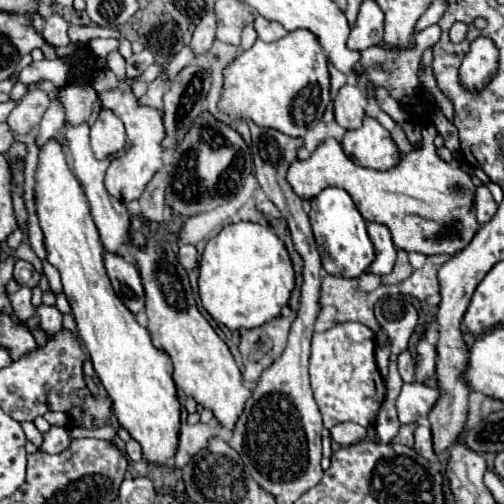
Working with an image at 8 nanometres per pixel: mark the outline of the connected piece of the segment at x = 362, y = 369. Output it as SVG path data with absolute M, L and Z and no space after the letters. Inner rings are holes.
M338 323L324 333L314 333L310 355L310 387L324 417L324 427L330 429L338 423L358 423L370 427L376 421L378 409L384 401L386 385L376 367L376 337L374 331L362 323ZM378 373L378 391L374 377Z

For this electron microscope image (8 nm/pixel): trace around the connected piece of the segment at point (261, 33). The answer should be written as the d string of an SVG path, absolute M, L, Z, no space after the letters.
M256 15L254 29L256 29L258 37L260 37L262 41L266 41L266 43L278 41L278 39L282 39L282 37L288 35L288 31L286 31L282 25L278 25L276 21L268 21L268 19L264 19L262 15Z

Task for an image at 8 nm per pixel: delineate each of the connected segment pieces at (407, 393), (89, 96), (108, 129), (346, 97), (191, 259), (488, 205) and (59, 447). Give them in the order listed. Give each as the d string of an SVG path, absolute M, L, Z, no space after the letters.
M404 383L402 391L396 399L398 419L400 423L416 423L422 417L428 417L430 409L436 405L440 397L440 391L434 387L428 387L424 383Z
M74 83L66 89L60 89L58 99L64 105L66 121L70 121L70 125L80 125L82 121L88 121L96 97L98 95L92 89L92 85L86 85L86 83L84 85Z
M100 111L96 123L90 129L90 143L92 151L98 159L114 157L118 151L122 151L126 141L124 125L112 111Z
M346 83L334 99L334 115L338 125L344 129L358 129L364 121L366 101L366 93L362 93L356 83Z
M184 245L184 247L180 247L180 251L178 251L178 263L186 269L186 271L190 271L190 269L194 269L198 263L196 263L196 247L194 245Z
M486 185L478 187L478 191L476 191L476 217L478 217L478 225L482 227L484 223L488 223L494 217L496 209L498 209L498 205L492 199L488 187Z
M52 427L46 435L44 435L44 443L42 443L42 451L46 453L62 453L70 447L70 435L66 431L66 427Z

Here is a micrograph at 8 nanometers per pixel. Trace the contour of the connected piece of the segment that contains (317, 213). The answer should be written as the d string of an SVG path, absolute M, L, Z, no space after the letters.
M328 187L322 193L318 193L318 197L314 197L310 203L310 223L322 257L322 267L330 275L338 277L358 277L366 273L370 263L374 261L374 245L366 233L366 223L350 195L344 189Z

